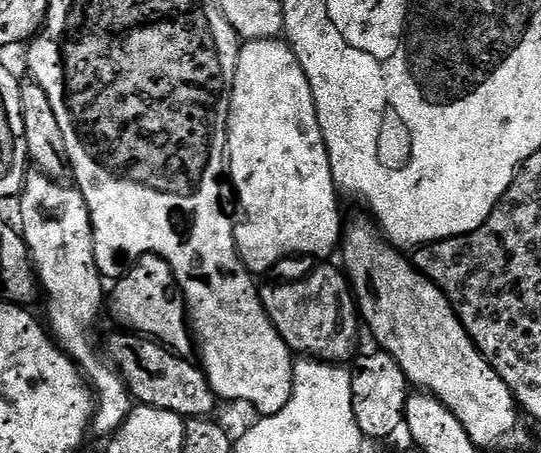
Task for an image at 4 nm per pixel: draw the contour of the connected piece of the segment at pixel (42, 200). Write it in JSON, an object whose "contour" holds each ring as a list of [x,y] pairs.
{"contour":[[[36,169],[27,173],[22,192],[16,199],[18,214],[22,217],[20,233],[30,249],[30,259],[34,261],[34,271],[38,273],[44,298],[46,294],[49,333],[56,345],[85,375],[96,395],[98,403],[92,423],[93,433],[113,436],[130,414],[132,399],[122,377],[100,357],[99,343],[98,346],[94,343],[98,309],[104,306],[104,279],[97,270],[93,251],[94,229],[88,204],[77,188],[66,185],[70,184],[49,178]]]}

